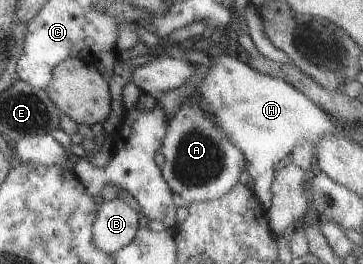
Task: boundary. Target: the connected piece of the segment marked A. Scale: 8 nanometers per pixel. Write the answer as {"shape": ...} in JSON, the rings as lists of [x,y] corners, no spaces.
{"shape":[[[197,96],[180,103],[167,124],[159,152],[164,158],[160,173],[165,184],[187,204],[209,202],[223,196],[245,170],[243,154],[225,138],[213,117],[205,114]]]}

